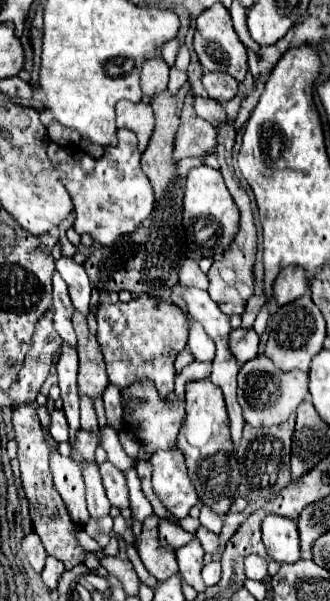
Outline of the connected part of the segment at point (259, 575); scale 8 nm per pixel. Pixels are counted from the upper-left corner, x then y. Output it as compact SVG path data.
M248 555L244 559L244 571L246 571L248 579L262 581L266 577L266 573L268 573L268 561L258 557L258 555Z

